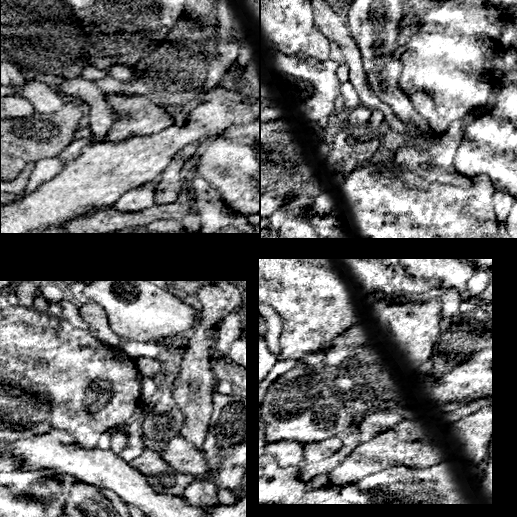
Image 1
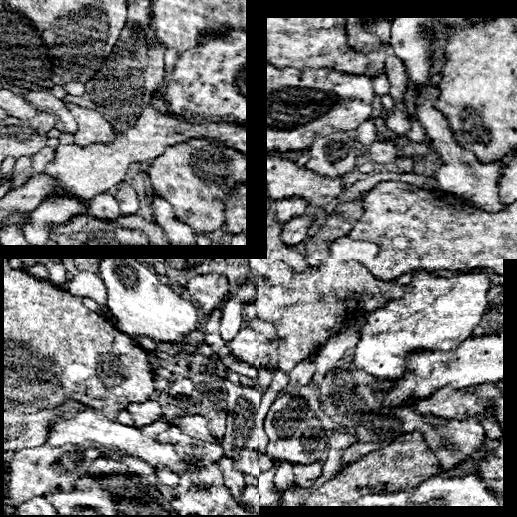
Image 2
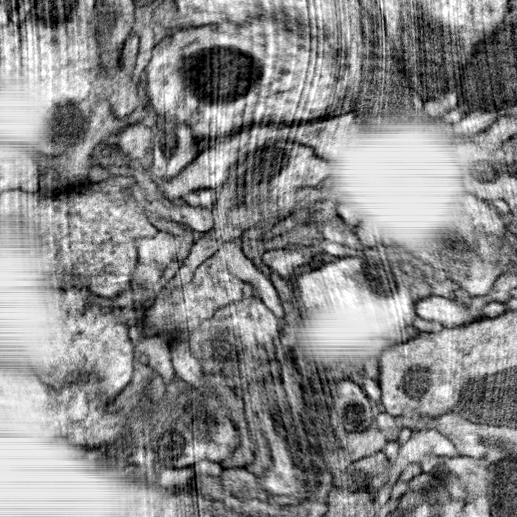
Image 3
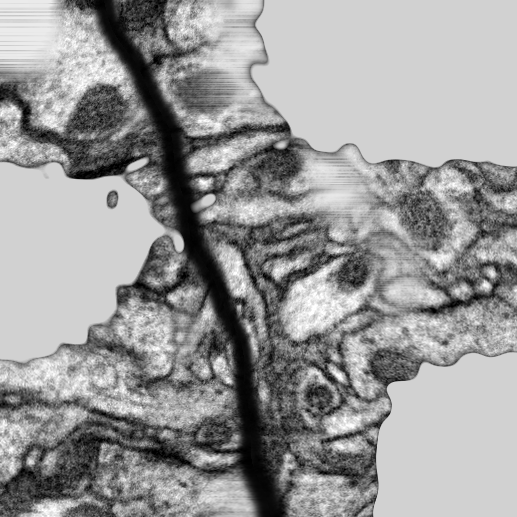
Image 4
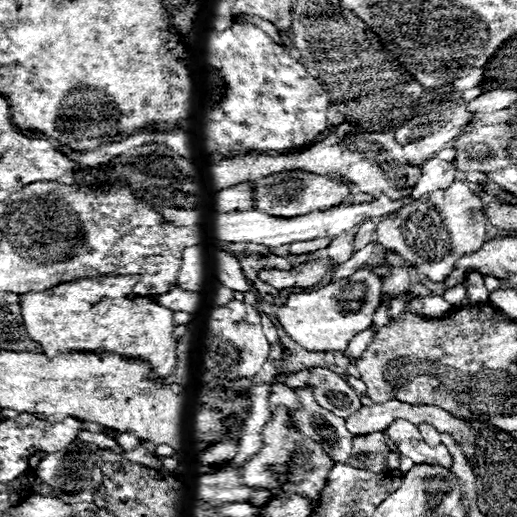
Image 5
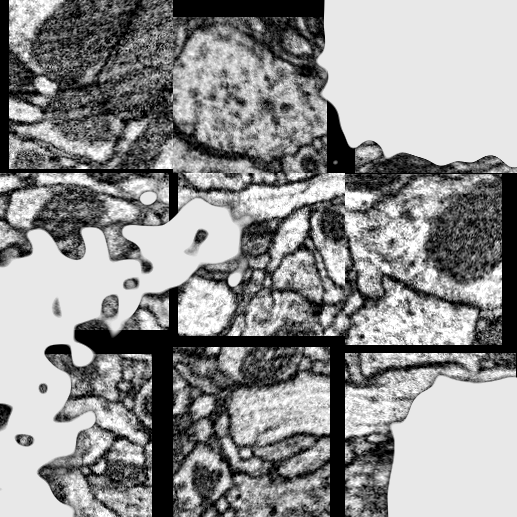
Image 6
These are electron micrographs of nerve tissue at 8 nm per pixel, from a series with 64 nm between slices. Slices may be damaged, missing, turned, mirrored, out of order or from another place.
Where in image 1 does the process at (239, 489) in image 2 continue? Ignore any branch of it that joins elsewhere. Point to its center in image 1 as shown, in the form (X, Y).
(201, 493)

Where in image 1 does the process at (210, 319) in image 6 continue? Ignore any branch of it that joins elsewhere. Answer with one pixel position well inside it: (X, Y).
(139, 311)

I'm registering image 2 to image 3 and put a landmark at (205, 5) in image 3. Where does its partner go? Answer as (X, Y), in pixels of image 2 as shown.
(311, 49)

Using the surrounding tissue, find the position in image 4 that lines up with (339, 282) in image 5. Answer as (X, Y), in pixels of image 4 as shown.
(336, 262)

